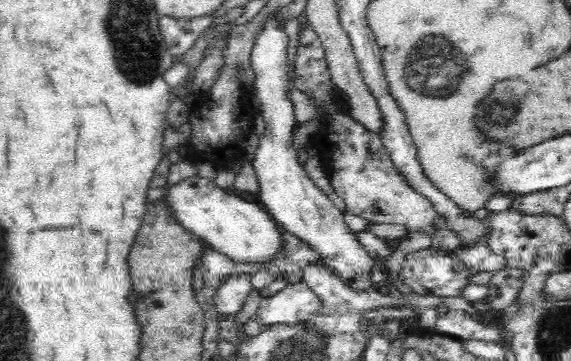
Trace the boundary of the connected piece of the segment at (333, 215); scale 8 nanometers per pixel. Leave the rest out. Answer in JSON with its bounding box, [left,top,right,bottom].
[249,18,377,291]

